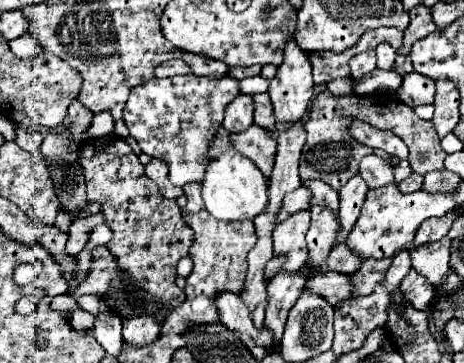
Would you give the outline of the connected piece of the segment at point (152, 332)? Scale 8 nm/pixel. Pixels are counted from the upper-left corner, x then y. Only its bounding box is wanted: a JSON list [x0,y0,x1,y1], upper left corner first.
[123,317,161,347]

